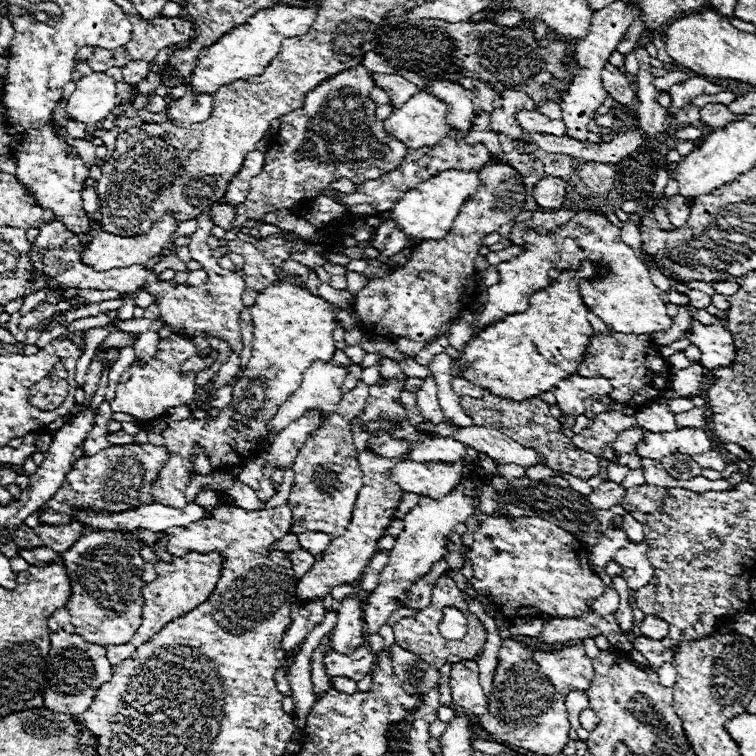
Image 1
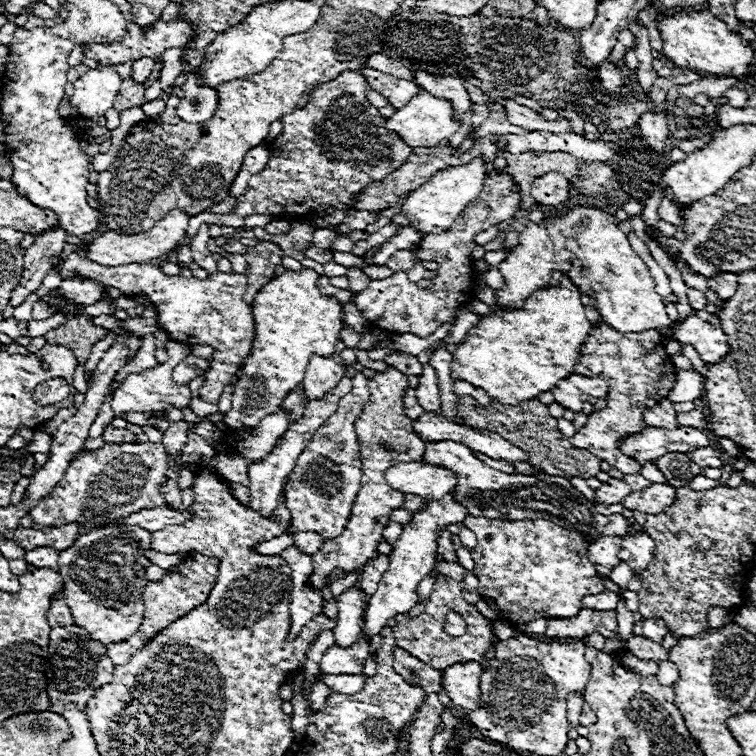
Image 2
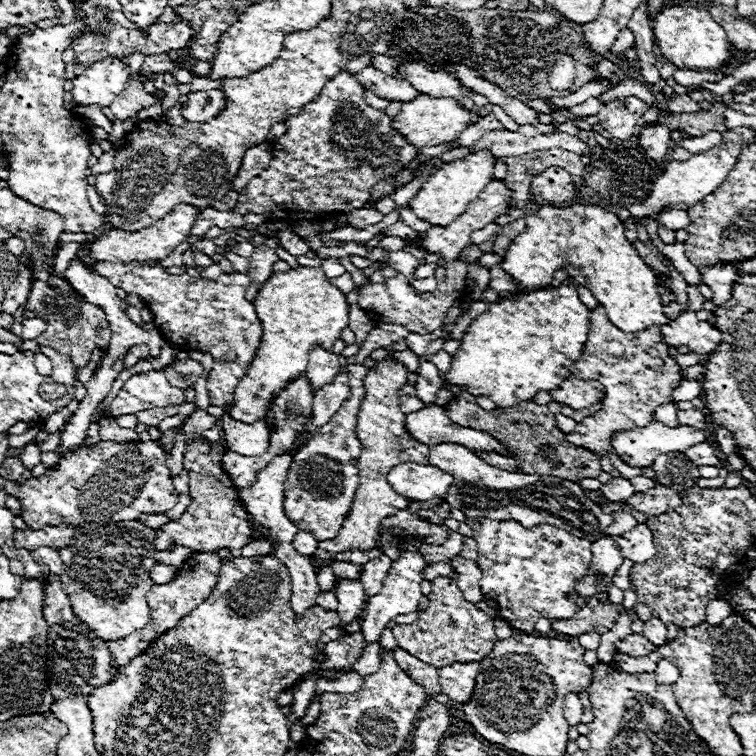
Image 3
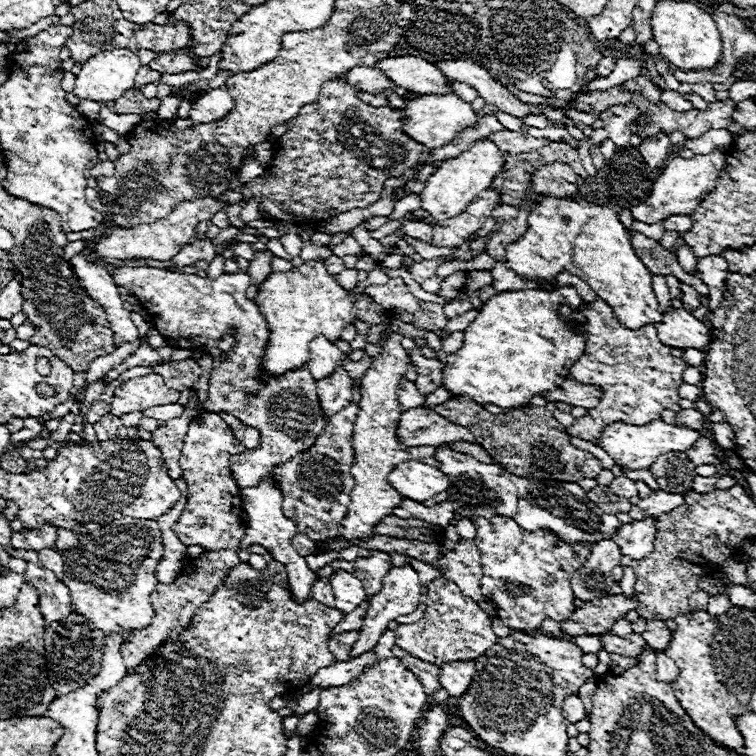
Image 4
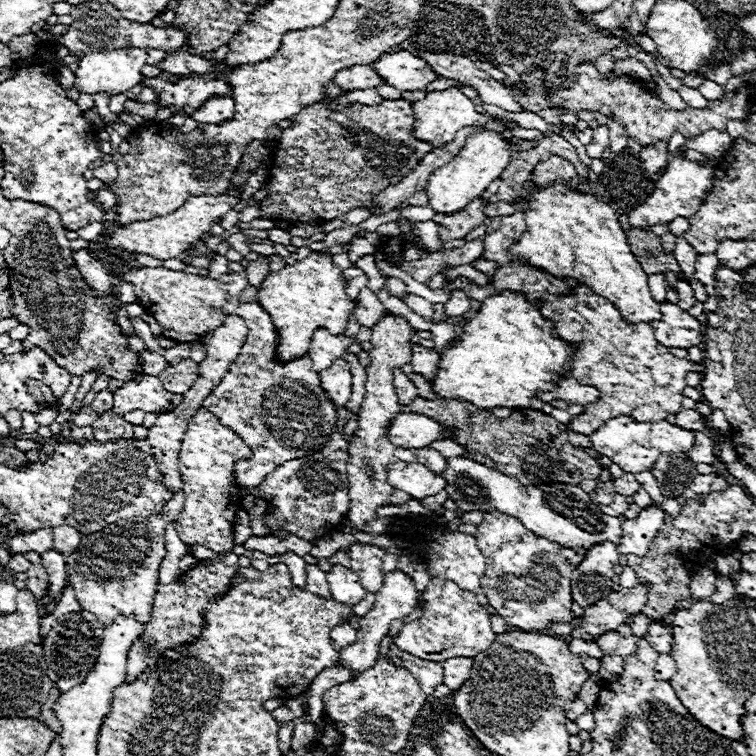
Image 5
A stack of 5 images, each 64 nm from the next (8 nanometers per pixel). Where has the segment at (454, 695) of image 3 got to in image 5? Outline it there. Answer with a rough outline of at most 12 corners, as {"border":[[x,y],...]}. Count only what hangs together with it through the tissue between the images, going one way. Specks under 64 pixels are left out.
{"border":[[472,660],[442,662],[444,684],[456,692],[472,672]]}

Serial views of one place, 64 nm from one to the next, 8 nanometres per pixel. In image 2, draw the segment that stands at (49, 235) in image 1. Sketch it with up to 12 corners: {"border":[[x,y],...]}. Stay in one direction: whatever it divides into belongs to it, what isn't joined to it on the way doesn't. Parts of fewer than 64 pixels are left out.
{"border":[[66,230],[40,232],[24,252],[22,280],[10,296],[20,306],[40,288],[48,258],[66,246]]}

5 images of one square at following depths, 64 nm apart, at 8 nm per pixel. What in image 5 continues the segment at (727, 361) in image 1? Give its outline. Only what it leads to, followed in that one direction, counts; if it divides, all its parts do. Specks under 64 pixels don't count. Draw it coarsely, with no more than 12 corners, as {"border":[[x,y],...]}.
{"border":[[664,304],[664,322],[652,322],[668,348],[700,346],[706,334],[678,304]]}

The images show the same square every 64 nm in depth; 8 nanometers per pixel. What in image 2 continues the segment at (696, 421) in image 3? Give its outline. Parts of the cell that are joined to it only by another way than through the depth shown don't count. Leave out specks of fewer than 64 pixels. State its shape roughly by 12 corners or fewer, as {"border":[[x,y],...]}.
{"border":[[700,410],[678,412],[678,426],[706,428]]}

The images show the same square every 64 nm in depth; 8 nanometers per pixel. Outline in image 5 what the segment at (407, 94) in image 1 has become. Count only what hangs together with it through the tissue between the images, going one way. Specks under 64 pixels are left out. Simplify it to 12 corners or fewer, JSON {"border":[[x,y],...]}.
{"border":[[354,66],[334,76],[342,90],[366,90],[384,84],[370,66]]}

